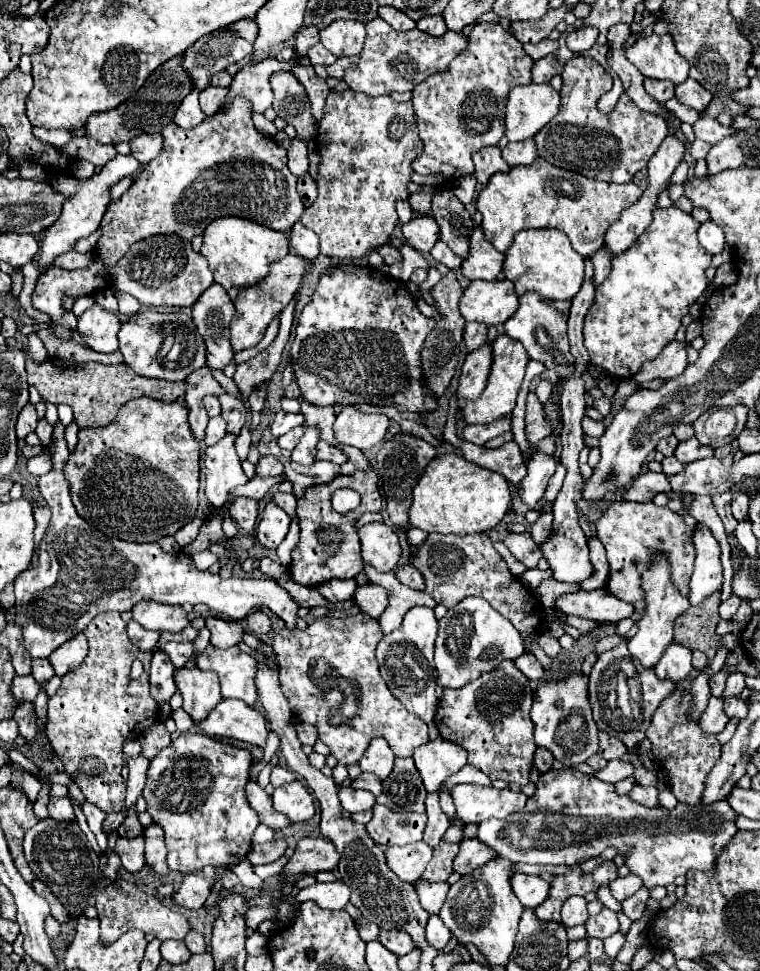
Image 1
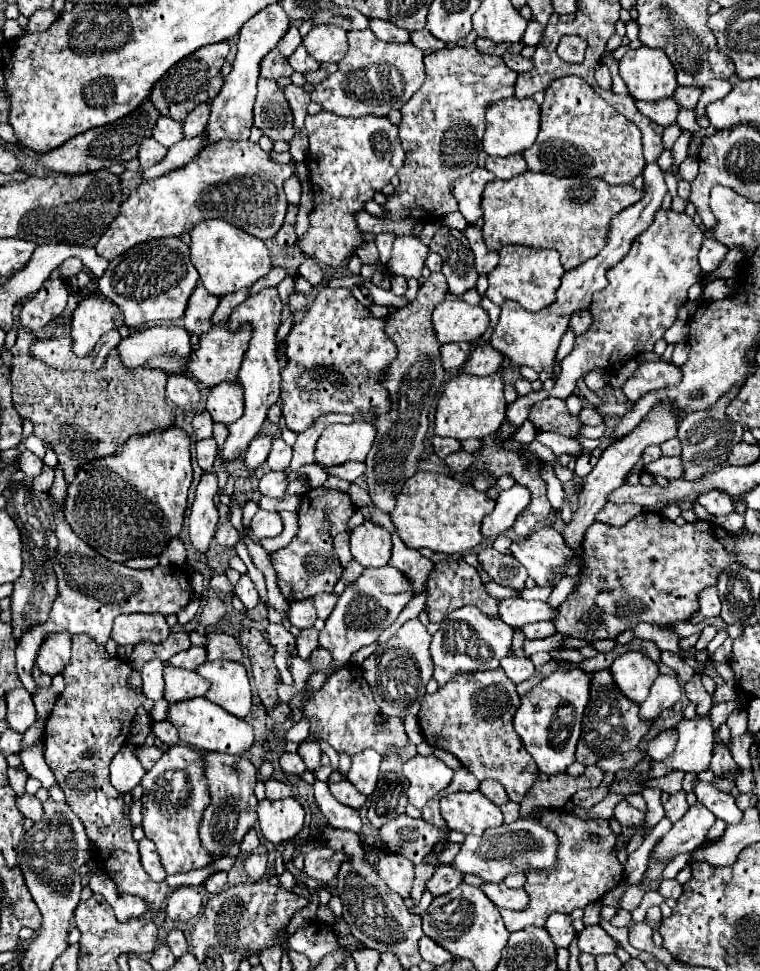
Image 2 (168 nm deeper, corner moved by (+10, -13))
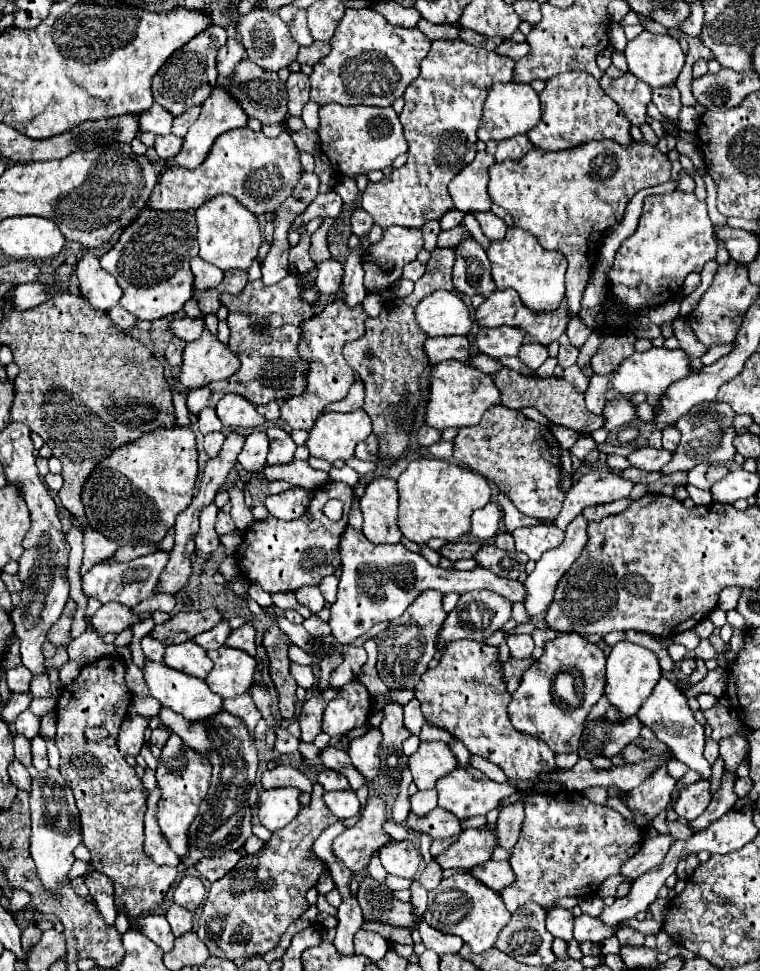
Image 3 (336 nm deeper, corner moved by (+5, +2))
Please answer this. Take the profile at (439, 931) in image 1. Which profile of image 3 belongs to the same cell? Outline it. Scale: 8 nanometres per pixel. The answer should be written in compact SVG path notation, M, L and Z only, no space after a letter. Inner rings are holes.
M422 921L418 925L418 931L422 935L422 941L426 945L426 949L432 949L436 951L438 955L446 955L446 953L458 953L460 947L462 947L462 939L460 937L454 937L454 935L444 935L436 929L432 929L426 921Z

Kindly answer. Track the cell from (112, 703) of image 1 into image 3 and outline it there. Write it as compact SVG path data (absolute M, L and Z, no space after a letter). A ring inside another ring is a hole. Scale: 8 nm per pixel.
M102 657L90 665L84 665L80 675L62 689L62 695L58 699L58 729L56 729L56 745L60 749L60 773L70 785L76 807L80 811L80 821L82 821L82 843L90 851L90 865L94 871L104 873L112 883L114 883L114 903L118 911L126 911L128 919L134 919L140 913L154 911L170 885L176 879L176 867L160 867L150 861L150 857L144 853L142 843L144 843L144 813L146 813L146 799L148 799L148 789L144 787L142 779L136 775L134 767L126 763L122 753L118 753L116 745L116 735L120 731L122 721L128 715L128 703L132 699L126 681L126 665L120 657ZM88 727L104 727L108 731L108 737L96 743L88 743L84 739L84 729Z

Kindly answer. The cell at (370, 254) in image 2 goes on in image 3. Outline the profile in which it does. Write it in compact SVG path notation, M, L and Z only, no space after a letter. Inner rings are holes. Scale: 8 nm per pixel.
M356 207L356 209L352 211L352 215L350 215L350 227L352 227L352 231L354 231L358 237L360 237L360 235L368 235L372 223L374 223L374 221L368 217L368 213L366 213L364 209L360 209L360 207Z

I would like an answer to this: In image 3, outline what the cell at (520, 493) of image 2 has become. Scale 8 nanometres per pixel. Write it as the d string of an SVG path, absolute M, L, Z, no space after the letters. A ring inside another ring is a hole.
M488 503L486 507L478 509L470 517L470 535L476 539L492 539L500 529L502 513L496 503Z

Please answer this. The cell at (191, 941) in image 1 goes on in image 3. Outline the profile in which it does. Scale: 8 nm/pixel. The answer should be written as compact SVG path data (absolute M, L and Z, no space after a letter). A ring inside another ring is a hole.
M172 905L168 911L166 911L166 919L172 927L172 933L176 937L188 933L192 929L192 913L188 909L182 909L180 905Z

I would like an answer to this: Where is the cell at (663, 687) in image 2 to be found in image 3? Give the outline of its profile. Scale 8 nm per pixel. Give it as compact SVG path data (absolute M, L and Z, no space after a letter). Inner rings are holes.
M662 677L658 681L656 689L652 691L652 695L646 699L646 703L636 713L636 717L642 721L642 725L646 725L654 731L658 741L666 743L674 751L678 761L686 763L692 771L702 773L702 777L710 781L712 765L702 755L704 753L704 727L694 719L688 703L686 703L686 697L682 695L682 691L672 681Z

